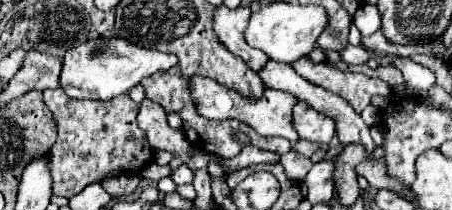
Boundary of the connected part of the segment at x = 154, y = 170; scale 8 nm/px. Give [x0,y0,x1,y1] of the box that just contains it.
[142,162,170,181]

